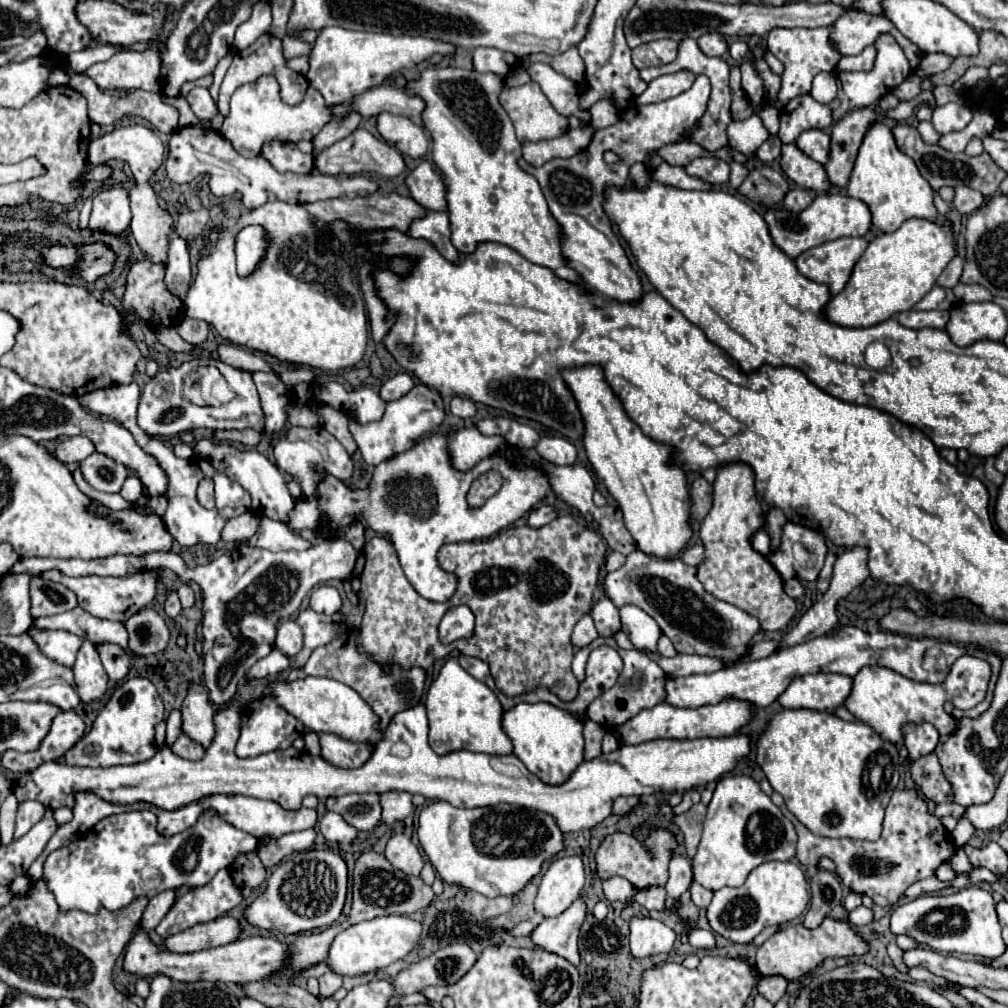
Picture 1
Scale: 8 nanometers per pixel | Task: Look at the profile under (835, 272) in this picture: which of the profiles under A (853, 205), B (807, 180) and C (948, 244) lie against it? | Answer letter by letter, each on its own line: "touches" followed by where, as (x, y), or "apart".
A: touches (827, 242)
B: apart
C: touches (852, 271)

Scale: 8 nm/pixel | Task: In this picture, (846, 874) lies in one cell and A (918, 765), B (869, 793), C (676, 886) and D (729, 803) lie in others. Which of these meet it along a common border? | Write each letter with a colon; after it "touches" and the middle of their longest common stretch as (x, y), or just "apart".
A: touches (920, 795)
B: touches (834, 837)
C: apart
D: touches (791, 823)

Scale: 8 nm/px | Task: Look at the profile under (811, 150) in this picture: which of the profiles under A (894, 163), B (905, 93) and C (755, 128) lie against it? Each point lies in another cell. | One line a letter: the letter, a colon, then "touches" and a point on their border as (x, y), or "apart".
A: apart
B: apart
C: apart

